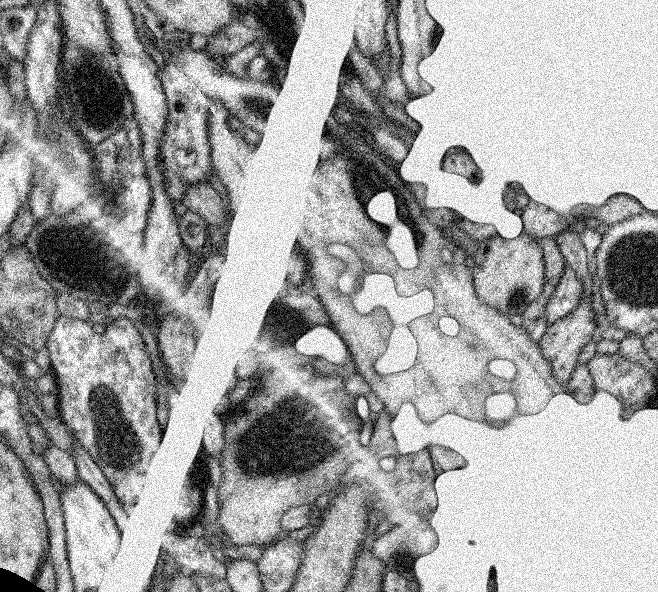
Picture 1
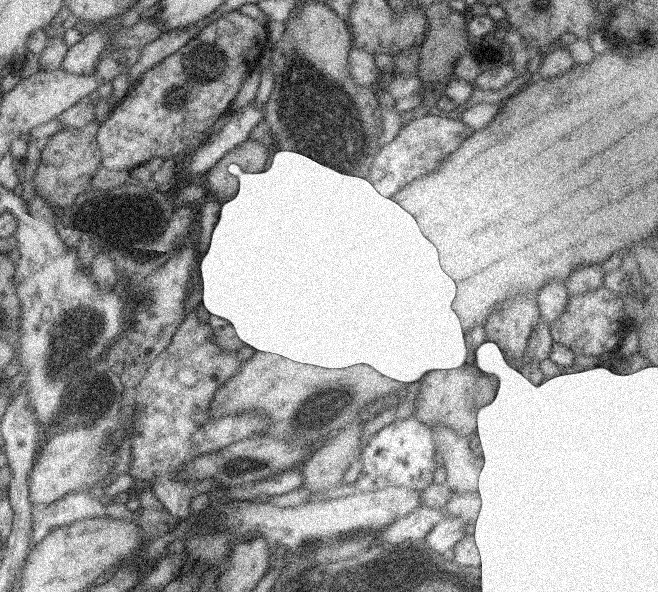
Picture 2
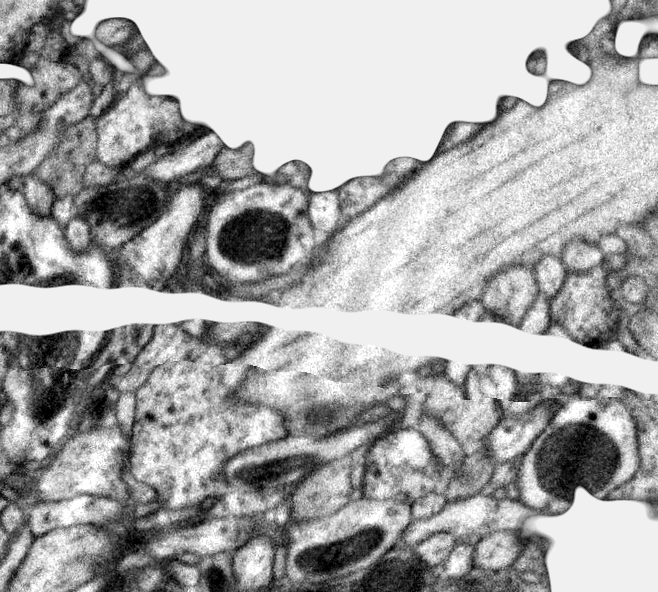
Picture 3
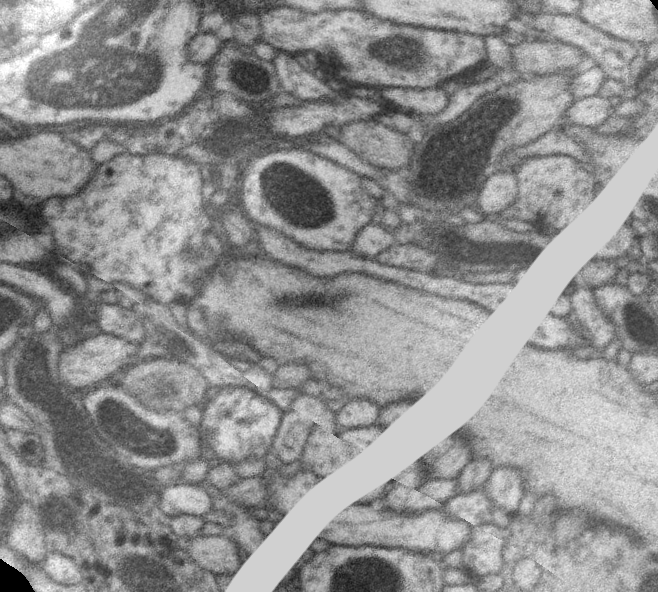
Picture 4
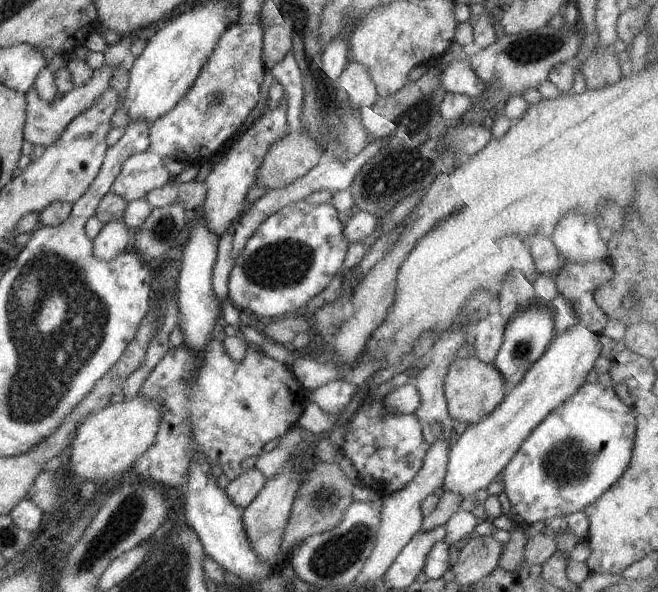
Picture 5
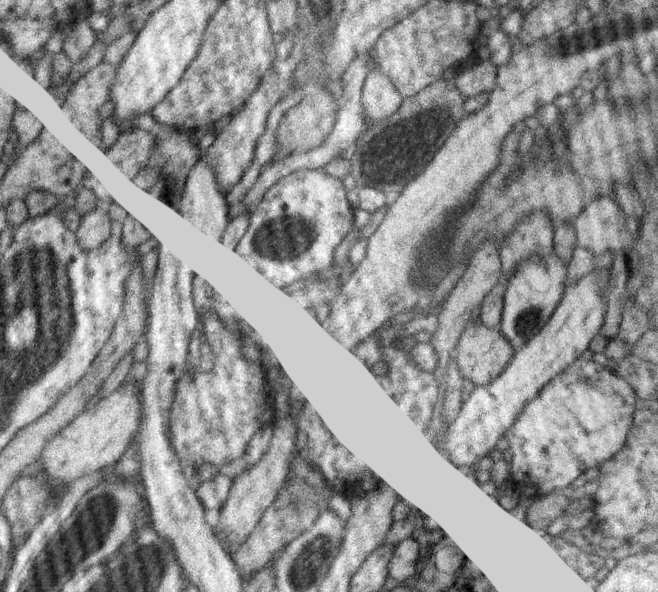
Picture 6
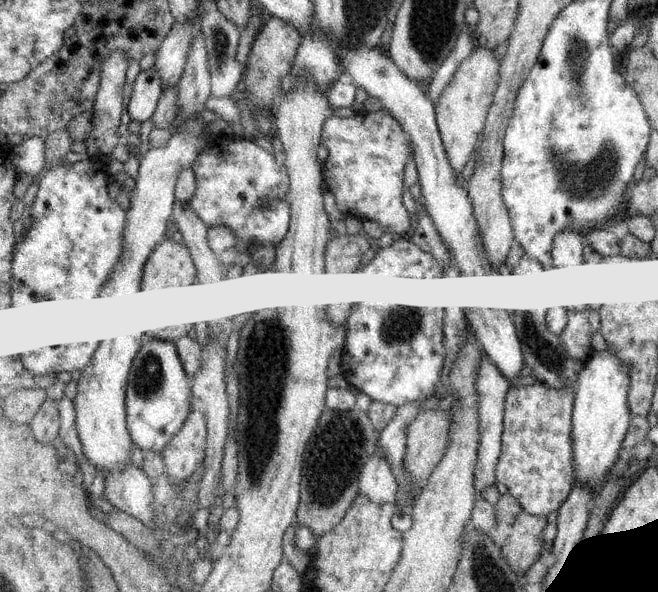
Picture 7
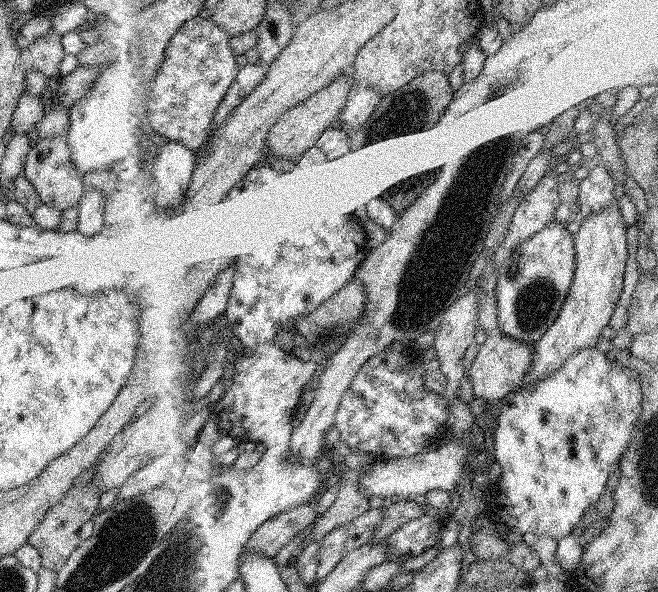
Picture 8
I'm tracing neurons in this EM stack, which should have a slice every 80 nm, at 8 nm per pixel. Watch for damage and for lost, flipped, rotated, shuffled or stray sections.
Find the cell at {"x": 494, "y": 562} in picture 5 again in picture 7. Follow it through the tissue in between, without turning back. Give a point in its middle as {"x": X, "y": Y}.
{"x": 106, "y": 112}

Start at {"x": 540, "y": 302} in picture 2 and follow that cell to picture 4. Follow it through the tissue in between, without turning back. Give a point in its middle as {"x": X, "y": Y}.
{"x": 474, "y": 475}

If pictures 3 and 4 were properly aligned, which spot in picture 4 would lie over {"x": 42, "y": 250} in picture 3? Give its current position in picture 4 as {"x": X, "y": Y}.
{"x": 158, "y": 34}

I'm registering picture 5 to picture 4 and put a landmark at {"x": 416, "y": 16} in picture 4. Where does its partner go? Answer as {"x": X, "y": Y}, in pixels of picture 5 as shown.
{"x": 196, "y": 63}

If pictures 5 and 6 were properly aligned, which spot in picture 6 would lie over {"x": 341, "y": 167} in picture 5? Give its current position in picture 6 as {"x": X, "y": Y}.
{"x": 344, "y": 140}

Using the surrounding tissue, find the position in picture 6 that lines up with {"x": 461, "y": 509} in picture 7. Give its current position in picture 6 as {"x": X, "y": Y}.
{"x": 317, "y": 39}

